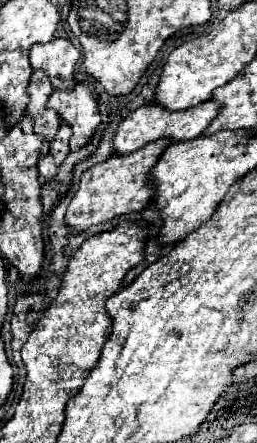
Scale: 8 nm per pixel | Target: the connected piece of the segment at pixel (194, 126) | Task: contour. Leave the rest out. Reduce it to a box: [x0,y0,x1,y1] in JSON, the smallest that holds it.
[113,101,219,155]

